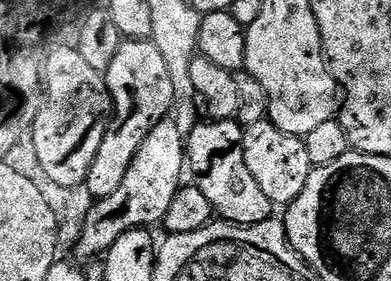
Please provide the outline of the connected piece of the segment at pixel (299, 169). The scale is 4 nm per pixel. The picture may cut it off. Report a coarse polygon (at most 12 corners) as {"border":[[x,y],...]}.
{"border":[[267,118],[244,157],[273,206],[294,203],[314,167],[303,139]]}

